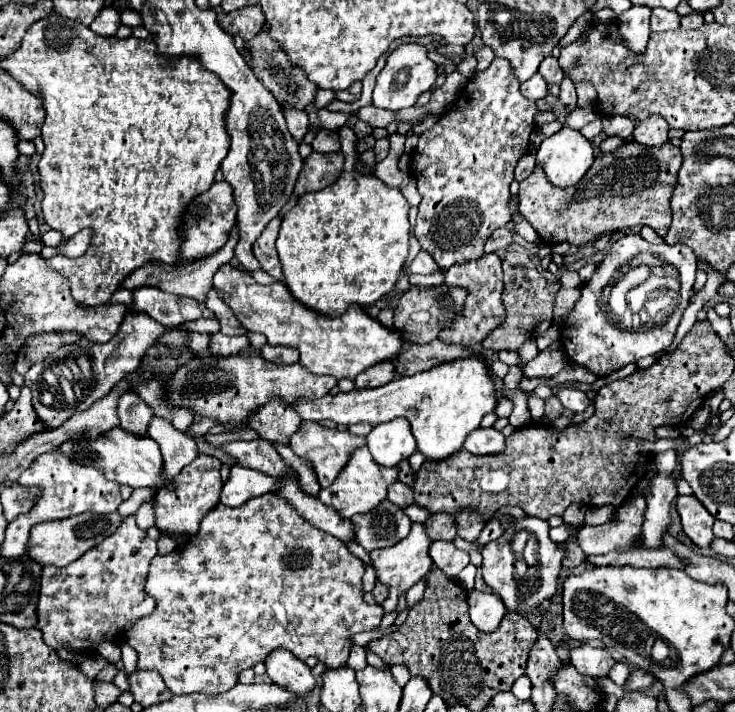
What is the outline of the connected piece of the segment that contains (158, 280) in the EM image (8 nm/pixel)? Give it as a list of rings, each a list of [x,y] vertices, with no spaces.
[[[225,245],[221,247],[217,253],[213,253],[211,257],[205,257],[205,259],[199,259],[199,273],[195,273],[195,261],[191,263],[183,263],[183,265],[177,265],[177,267],[167,267],[167,265],[155,265],[155,263],[147,263],[143,267],[139,267],[137,271],[133,271],[133,275],[129,275],[121,287],[125,289],[139,289],[139,287],[145,287],[145,285],[153,285],[153,287],[161,287],[163,291],[167,293],[173,293],[173,295],[183,295],[183,297],[193,297],[193,299],[199,299],[201,303],[207,301],[207,293],[211,289],[211,279],[215,275],[215,271],[223,265],[223,263],[229,263],[233,259],[233,245]]]

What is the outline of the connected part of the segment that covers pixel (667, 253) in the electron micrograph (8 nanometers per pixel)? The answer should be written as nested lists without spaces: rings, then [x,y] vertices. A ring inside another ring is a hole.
[[[629,233],[629,235],[623,235],[621,239],[617,239],[609,247],[605,259],[597,265],[591,279],[583,285],[579,301],[575,303],[569,317],[565,319],[563,347],[567,351],[567,357],[571,361],[575,361],[577,365],[587,367],[589,371],[593,371],[597,377],[605,377],[605,375],[609,375],[611,371],[617,371],[623,365],[629,365],[629,363],[633,363],[641,357],[655,355],[655,353],[667,349],[673,341],[673,335],[675,335],[677,325],[681,321],[681,315],[683,315],[683,311],[689,303],[691,289],[693,289],[693,283],[695,283],[695,271],[697,271],[697,259],[691,253],[691,249],[683,247],[681,243],[675,245],[675,247],[667,247],[665,243],[663,245],[651,245],[637,233]],[[643,251],[657,253],[659,259],[663,259],[665,263],[669,263],[677,269],[677,273],[681,277],[681,285],[683,285],[679,301],[677,301],[675,309],[641,309],[639,313],[621,315],[621,317],[617,315],[617,319],[613,319],[601,307],[603,289],[611,283],[613,269],[619,269],[621,265],[629,263],[637,253],[643,253]]]

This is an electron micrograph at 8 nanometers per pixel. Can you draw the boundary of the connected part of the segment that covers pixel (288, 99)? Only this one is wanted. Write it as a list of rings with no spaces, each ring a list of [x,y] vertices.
[[[265,23],[265,27],[257,33],[257,37],[253,37],[251,41],[245,41],[245,49],[247,49],[249,55],[251,55],[249,67],[253,69],[255,77],[263,83],[263,87],[267,87],[267,89],[271,91],[271,95],[277,99],[277,103],[281,105],[281,111],[289,111],[289,109],[307,111],[307,107],[313,105],[319,87],[317,87],[313,81],[309,81],[307,75],[289,61],[285,49],[269,37],[269,25],[267,25],[267,23]]]

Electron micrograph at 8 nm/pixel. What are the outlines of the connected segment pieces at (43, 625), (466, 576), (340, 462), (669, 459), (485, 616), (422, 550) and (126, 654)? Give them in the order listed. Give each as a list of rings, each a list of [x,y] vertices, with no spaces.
[[[127,517],[127,523],[115,531],[115,535],[107,537],[99,547],[93,547],[67,567],[43,567],[41,573],[41,589],[37,601],[37,623],[35,629],[43,633],[43,641],[53,649],[75,649],[87,657],[97,657],[97,647],[103,641],[117,643],[125,631],[133,627],[133,623],[145,615],[155,611],[155,599],[145,593],[145,579],[151,559],[157,555],[157,543],[149,539],[149,535],[135,525],[133,517]]]
[[[469,563],[465,569],[463,569],[455,579],[467,590],[471,590],[475,586],[475,577],[477,573],[477,567],[472,563]]]
[[[303,421],[301,423],[301,429],[293,435],[291,439],[291,449],[295,455],[307,459],[313,463],[315,467],[315,473],[319,477],[319,483],[321,487],[329,487],[337,477],[339,477],[339,471],[347,465],[351,453],[359,447],[363,447],[367,443],[365,437],[359,437],[359,435],[351,435],[349,431],[339,431],[339,429],[327,429],[327,427],[321,427],[319,423],[315,421]]]
[[[665,451],[655,457],[657,477],[651,481],[651,487],[643,487],[643,495],[647,499],[647,511],[639,535],[639,547],[645,549],[663,547],[663,537],[671,523],[671,503],[677,497],[675,479],[671,479],[675,463],[677,463],[675,451]]]
[[[471,591],[469,593],[469,615],[471,615],[471,623],[483,631],[483,633],[493,633],[503,615],[507,613],[503,601],[499,595],[493,593],[481,593],[481,591]]]
[[[413,523],[409,535],[405,539],[401,539],[395,547],[389,547],[383,551],[371,551],[371,559],[373,559],[373,567],[377,571],[377,579],[389,587],[389,599],[381,605],[385,613],[395,611],[399,595],[407,593],[407,589],[411,589],[421,577],[425,577],[431,571],[433,561],[429,557],[429,545],[431,545],[431,539],[427,537],[423,523]]]
[[[123,643],[123,645],[121,645],[121,651],[123,651],[123,655],[121,655],[121,661],[123,661],[123,665],[125,665],[123,673],[125,673],[125,675],[131,675],[131,671],[135,671],[137,653],[135,653],[135,649],[133,649],[133,647],[129,647],[127,643]]]

